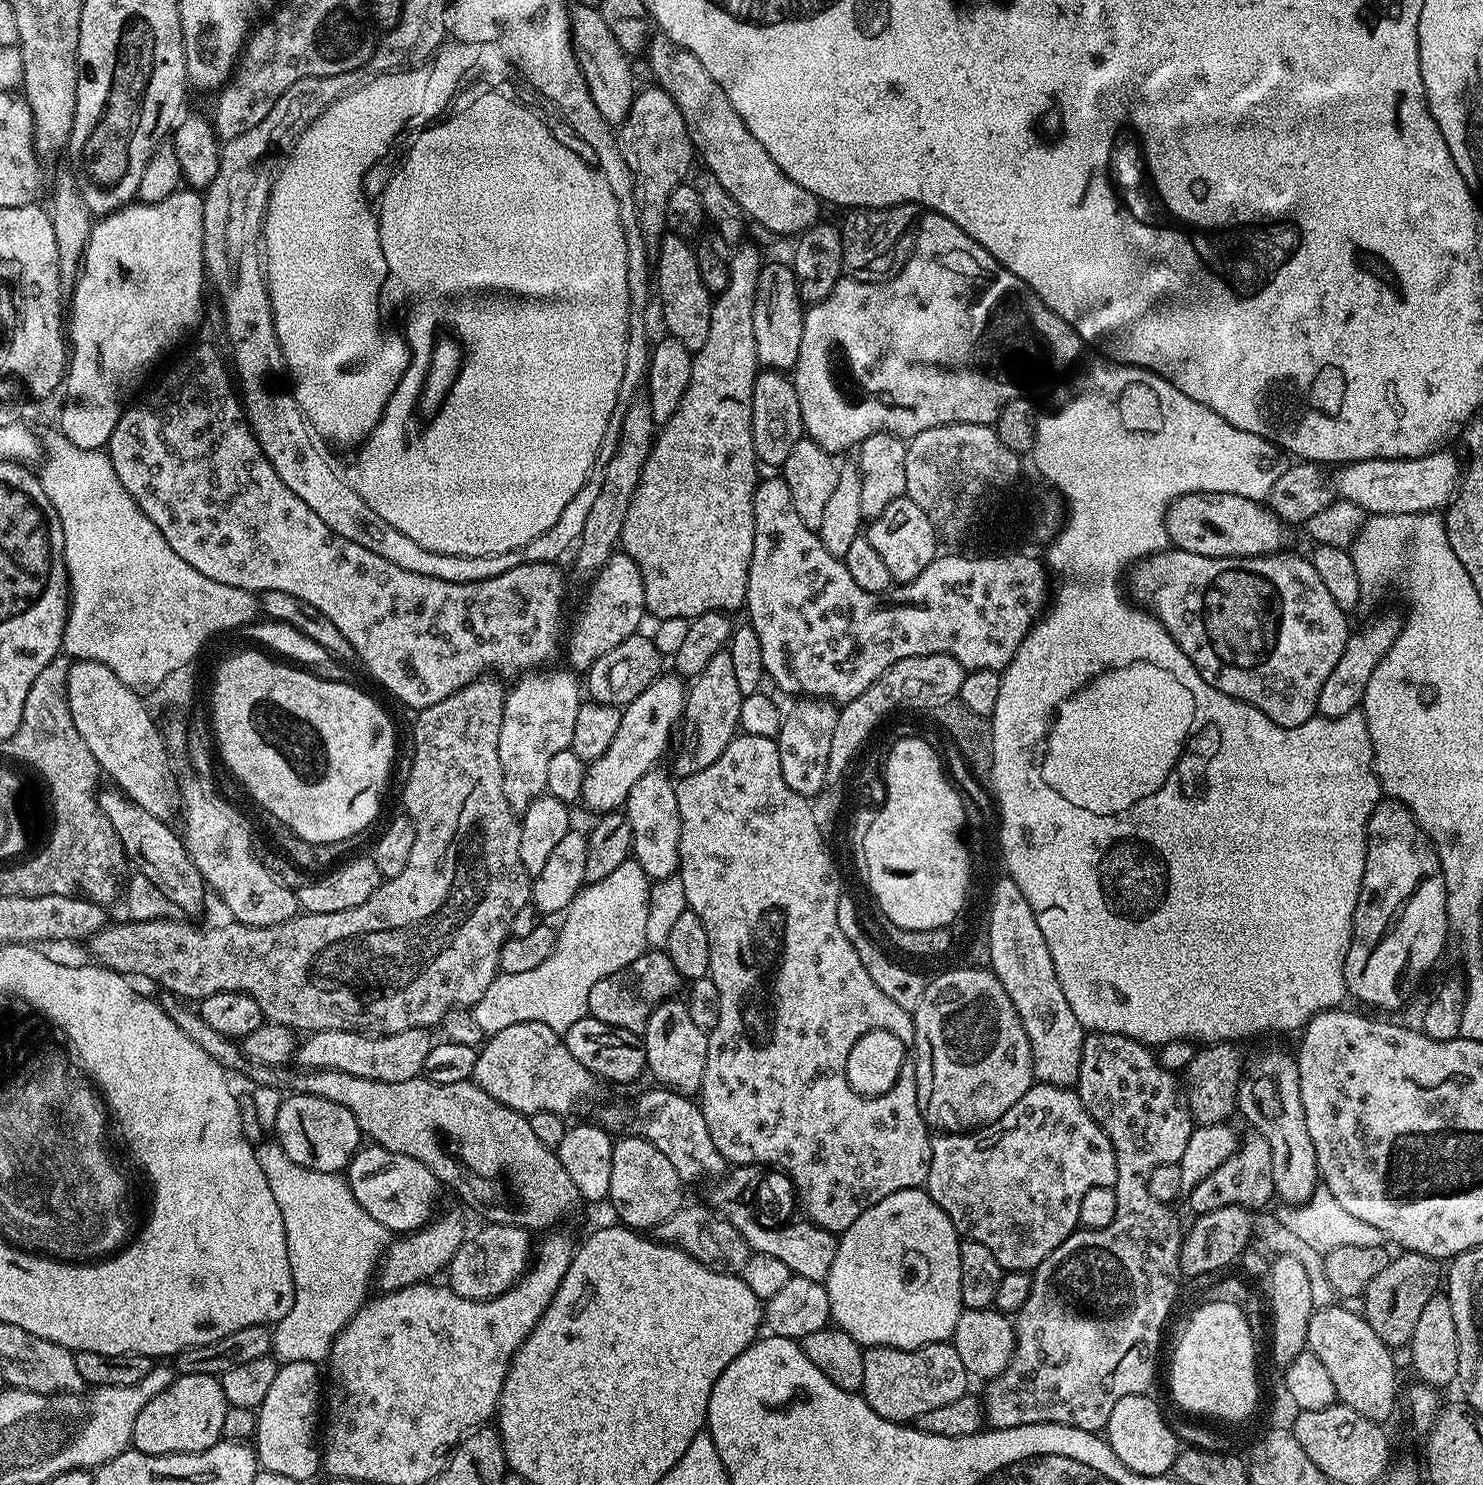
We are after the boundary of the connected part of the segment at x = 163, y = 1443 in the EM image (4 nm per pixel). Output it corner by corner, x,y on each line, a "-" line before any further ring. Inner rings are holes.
210,1374
177,1375
171,1386
162,1390
134,1418
131,1447
151,1456
170,1456
174,1452
205,1452
224,1435
222,1422
230,1405
219,1379

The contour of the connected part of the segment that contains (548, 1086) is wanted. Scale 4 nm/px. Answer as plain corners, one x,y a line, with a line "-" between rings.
518,1022
514,1026
506,1026
506,1030
491,1033
483,1041
482,1047
476,1053
476,1065
472,1071
475,1084
490,1098
494,1098
502,1106
523,1116
533,1116
539,1112
553,1112
567,1117
568,1112
575,1110
579,1104
584,1104
596,1092
597,1077
592,1075
570,1050
562,1039
561,1033
550,1030
550,1026
542,1026
542,1022

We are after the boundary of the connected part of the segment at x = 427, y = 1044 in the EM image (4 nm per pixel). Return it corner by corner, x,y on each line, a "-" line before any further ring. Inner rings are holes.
427,1028
402,1030
389,1036
365,1036
363,1032
342,1030
314,1032
299,1041
294,1060
304,1070
340,1070
358,1078
370,1078
378,1082
406,1082
423,1073
426,1054
430,1054
434,1043
432,1034

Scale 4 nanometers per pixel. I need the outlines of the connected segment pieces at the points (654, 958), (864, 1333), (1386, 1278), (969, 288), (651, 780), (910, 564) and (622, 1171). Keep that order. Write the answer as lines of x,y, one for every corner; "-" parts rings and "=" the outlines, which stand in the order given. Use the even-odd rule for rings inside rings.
663,950
643,952
630,966
622,966
614,974
602,978
590,990
588,1015
598,1022
606,1022
610,1026
618,1026
622,1030
642,1034
646,1030
646,1022
650,1022
650,1014
663,1000
671,1000
682,985
678,970
674,970
674,962
670,962
668,953
=
923,1187
911,1188
910,1190
898,1190
898,1194
890,1194
890,1198
882,1198
874,1206
870,1206
866,1211
860,1212
854,1222
846,1231
839,1233
836,1241
836,1253
834,1262
830,1262
828,1277
824,1279
823,1286
826,1294
830,1298
830,1320
835,1327
841,1328
854,1342
858,1342
864,1348
901,1348
910,1350
911,1348
921,1348
927,1344
943,1344
951,1341
954,1334
954,1326
958,1326
958,1318
964,1312
965,1307
962,1302
962,1262
960,1261
961,1235
950,1222
947,1214
928,1197
927,1191
=
1401,1251
1393,1255
1384,1269
1366,1286
1362,1297
1362,1315
1368,1325
1382,1338
1382,1342
1389,1348
1399,1349
1399,1344
1407,1345
1414,1334
1414,1325
1426,1302
1430,1302
1432,1296
1437,1295
1439,1286
1442,1284
1442,1268
1439,1268
1433,1257
1421,1252
=
928,212
921,215
918,231
916,234
916,244
912,248
910,258
906,262
904,269
889,280
882,282
862,282
851,278
841,278
834,286
834,290
830,290
830,294
825,300
820,300
817,304
811,305
804,313
804,325
802,326
802,346
798,350
798,362
794,369
794,383
798,390
798,406
802,406
802,422
807,439
813,440
822,446
822,450
833,454
844,452
847,448
855,449
866,438
870,438
870,434
878,434
879,432
889,432
901,438
911,438
922,434
922,430
930,430
934,426
946,426
947,424
986,424
995,425
998,414
1002,410
1002,406
1006,406
1006,402
1014,402
1025,398
1036,398
1039,392
1044,392
1076,359
1080,356
1080,348
1082,349
1082,341
1080,335
1069,326
1062,318
1058,318
1058,314
1054,314
1054,310
1050,310
1050,306
1046,306
1046,302
1042,302
1042,298
1038,298
1038,294
1034,294
1034,290
1030,290
1030,286
1026,286
1026,282
1022,282
1014,274
1010,274
1010,270
1006,270
998,263
989,252
983,248
974,238
970,238
970,234
966,234
954,222
950,222
950,218
946,218
937,212
=
653,770
642,774
642,778
634,782
634,790
630,790
623,807
632,831
632,856
640,863
641,870
652,882
677,875
680,866
680,815
676,786
673,777
667,771
660,771
=
907,494
890,502
890,506
886,506
880,516
871,517
866,535
870,546
878,550
883,565
890,572
890,578
897,585
908,584
918,578
918,574
922,574
922,570
926,570
926,566
930,566
930,562
934,562
938,555
938,533
935,526
930,522
930,518
926,518
922,506
918,506
918,502
911,500
=
625,1134
621,1140
617,1139
613,1143
607,1203
612,1204
621,1225
633,1230
654,1230
685,1203
683,1187
685,1185
678,1170
674,1170
674,1165
666,1159
666,1154
662,1154
662,1150
658,1150
658,1146
649,1140

